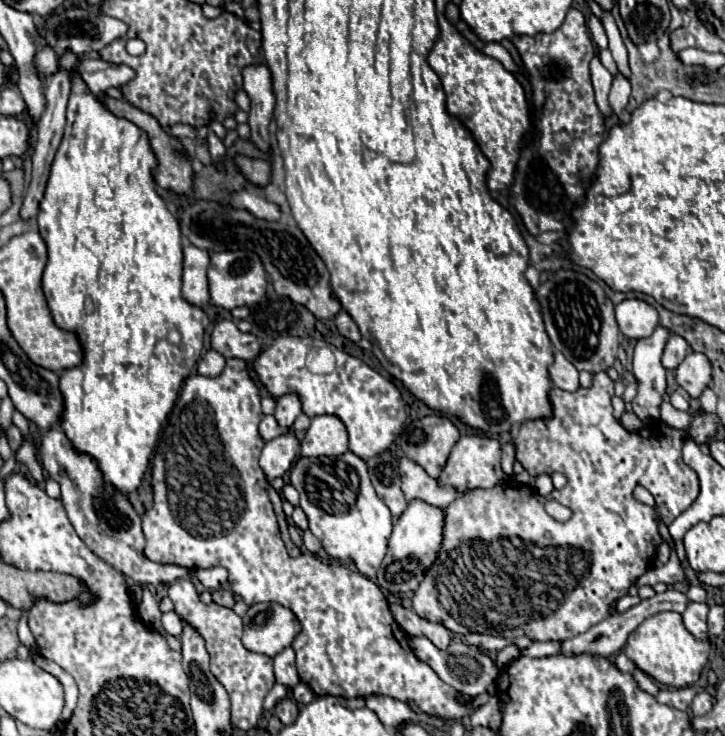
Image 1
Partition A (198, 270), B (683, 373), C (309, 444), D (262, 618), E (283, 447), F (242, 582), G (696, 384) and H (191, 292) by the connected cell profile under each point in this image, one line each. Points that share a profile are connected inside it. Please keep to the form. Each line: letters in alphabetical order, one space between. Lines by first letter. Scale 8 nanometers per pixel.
A H
B G
C
D
E
F

